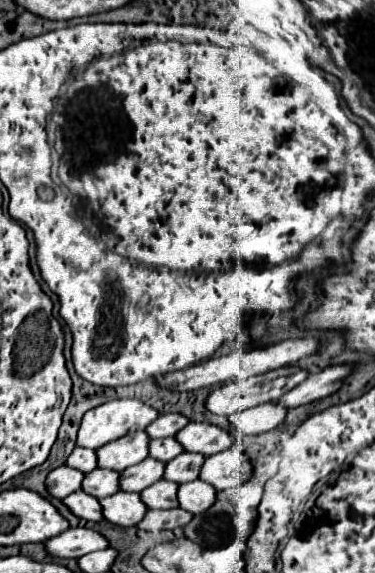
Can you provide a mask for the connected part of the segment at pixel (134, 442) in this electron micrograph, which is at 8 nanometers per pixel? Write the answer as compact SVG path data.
M144 431L120 437L118 441L106 443L96 451L98 467L100 469L112 469L112 471L124 471L130 465L136 465L148 457L148 443Z

